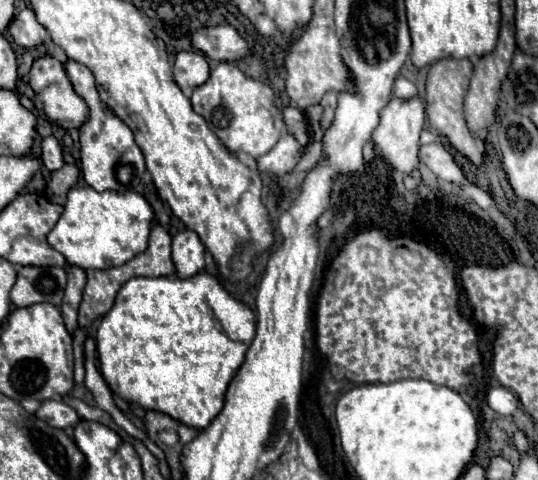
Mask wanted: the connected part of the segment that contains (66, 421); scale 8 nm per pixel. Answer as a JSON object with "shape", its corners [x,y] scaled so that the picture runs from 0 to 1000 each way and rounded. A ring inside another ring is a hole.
{"shape":[[[82,833],[82,842],[74,846],[74,854],[67,858],[67,867],[74,867],[74,875],[97,883],[100,892],[123,892],[141,888],[149,879],[149,867],[138,850],[130,850],[126,842],[112,838],[112,833]]]}

